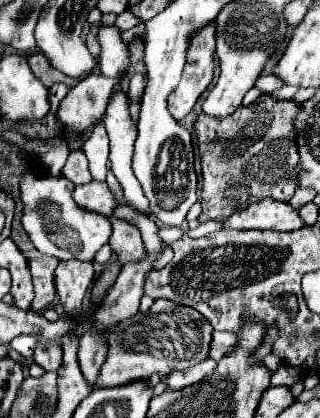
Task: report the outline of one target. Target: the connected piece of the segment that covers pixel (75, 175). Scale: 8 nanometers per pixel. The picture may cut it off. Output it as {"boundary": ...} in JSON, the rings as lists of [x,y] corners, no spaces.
{"boundary":[[[73,151],[63,167],[63,177],[67,177],[75,185],[83,185],[91,181],[91,173],[87,169],[87,157],[83,151]]]}

